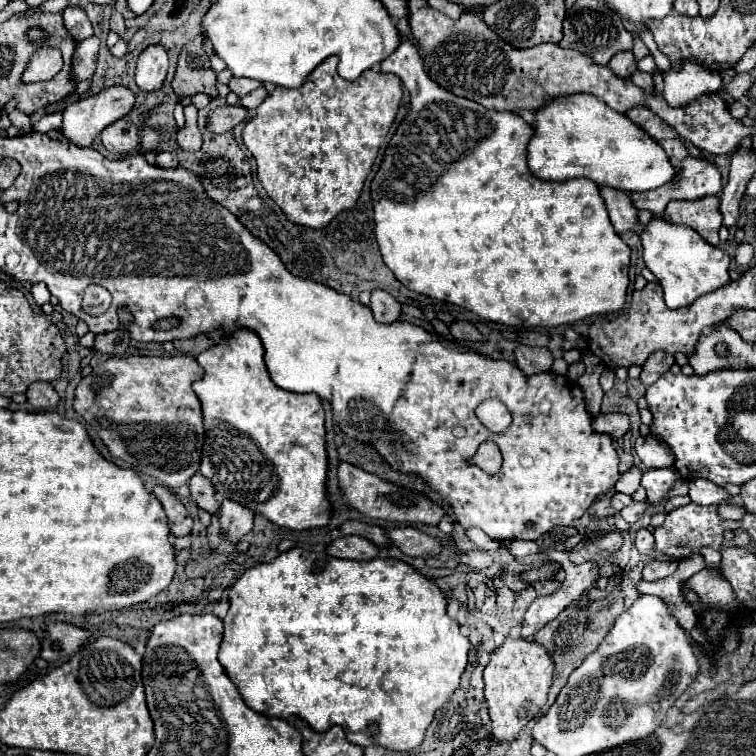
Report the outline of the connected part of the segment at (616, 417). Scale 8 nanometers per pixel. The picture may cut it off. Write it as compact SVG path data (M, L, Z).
M620 412L594 416L592 428L594 428L594 432L602 432L602 434L608 434L610 438L614 438L614 440L620 440L628 432L628 416L620 414Z

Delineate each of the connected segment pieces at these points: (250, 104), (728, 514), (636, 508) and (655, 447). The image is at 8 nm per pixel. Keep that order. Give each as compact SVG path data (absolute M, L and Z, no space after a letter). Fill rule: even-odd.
M260 86L258 90L254 90L254 92L250 92L248 96L244 96L244 98L240 100L240 106L244 106L246 110L250 110L250 112L252 112L252 110L256 110L256 106L258 106L258 104L262 104L262 100L266 98L266 94L268 94L268 92L266 92L266 88L264 88L264 86Z
M722 504L722 506L718 506L718 510L720 510L722 518L732 518L732 520L742 520L742 516L746 514L744 508L734 506L734 504Z
M632 502L628 508L624 508L624 510L620 512L620 516L632 526L634 522L638 522L638 520L644 516L646 510L648 510L648 504L646 504L646 502Z
M654 434L638 436L634 442L634 450L640 456L642 464L648 468L666 468L666 466L674 464L674 454Z

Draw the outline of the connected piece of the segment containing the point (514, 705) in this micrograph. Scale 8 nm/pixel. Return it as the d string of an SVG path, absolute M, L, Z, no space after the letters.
M506 638L504 644L492 652L488 666L484 668L484 698L492 722L492 736L496 742L512 742L518 732L542 710L552 684L550 656L538 642L522 638Z

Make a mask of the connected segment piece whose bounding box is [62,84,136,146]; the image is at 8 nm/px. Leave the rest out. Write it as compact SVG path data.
M118 84L118 86L110 86L110 88L102 90L102 92L98 92L98 94L94 94L94 96L88 96L88 98L82 98L82 100L78 100L78 102L72 102L72 104L68 104L68 106L64 108L64 112L62 112L62 116L64 116L62 132L64 132L64 136L66 136L68 140L72 140L74 144L78 144L78 146L90 146L90 144L94 142L94 138L96 138L106 126L110 126L112 122L124 118L124 116L132 110L134 100L136 100L134 92L128 90L126 86L120 86L120 84Z

